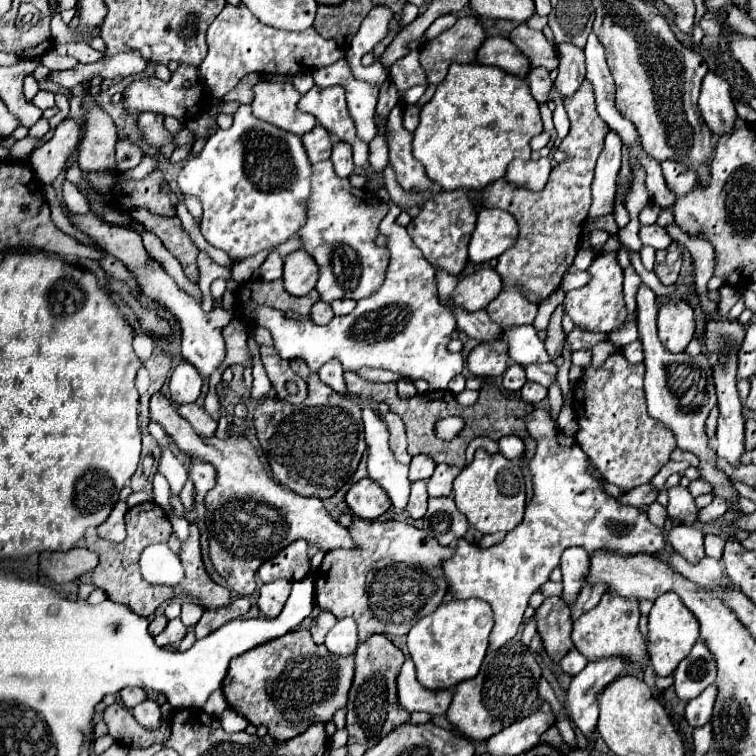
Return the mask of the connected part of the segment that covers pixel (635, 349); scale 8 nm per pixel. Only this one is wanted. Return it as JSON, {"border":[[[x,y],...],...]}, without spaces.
{"border":[[[633,341],[633,343],[625,345],[625,347],[621,347],[621,353],[623,353],[623,357],[625,357],[629,363],[633,363],[633,365],[643,363],[643,349],[641,349],[641,343],[639,343],[639,341]]]}

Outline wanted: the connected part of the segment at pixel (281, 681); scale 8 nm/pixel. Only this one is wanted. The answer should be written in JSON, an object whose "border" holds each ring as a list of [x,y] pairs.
{"border":[[[291,631],[273,643],[233,657],[223,679],[223,693],[229,707],[249,723],[267,725],[275,739],[291,739],[313,723],[331,721],[333,713],[347,703],[353,667],[353,655],[335,657],[325,645],[313,643],[309,631]]]}

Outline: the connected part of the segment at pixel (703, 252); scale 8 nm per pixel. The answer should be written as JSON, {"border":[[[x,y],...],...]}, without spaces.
{"border":[[[675,224],[669,225],[666,230],[674,241],[682,242],[691,254],[695,265],[695,287],[699,291],[699,301],[701,301],[701,309],[703,309],[703,323],[705,323],[713,313],[717,313],[717,303],[711,303],[711,299],[707,297],[707,281],[711,279],[715,269],[714,248],[708,241],[699,241],[704,239],[689,237]]]}

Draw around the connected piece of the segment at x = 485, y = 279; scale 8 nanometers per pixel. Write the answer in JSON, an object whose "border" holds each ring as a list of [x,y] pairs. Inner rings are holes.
{"border":[[[483,267],[469,277],[461,277],[455,293],[453,303],[465,307],[467,311],[485,309],[503,289],[503,279],[497,275],[495,269]]]}

